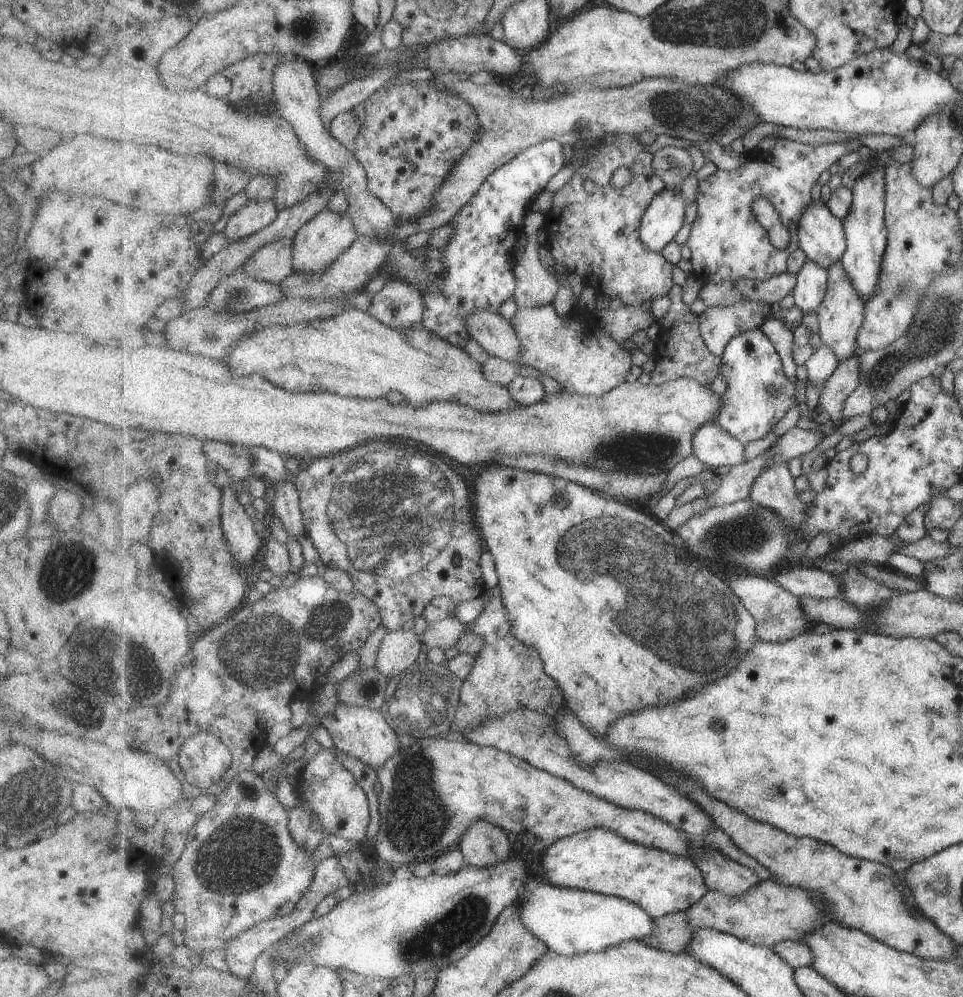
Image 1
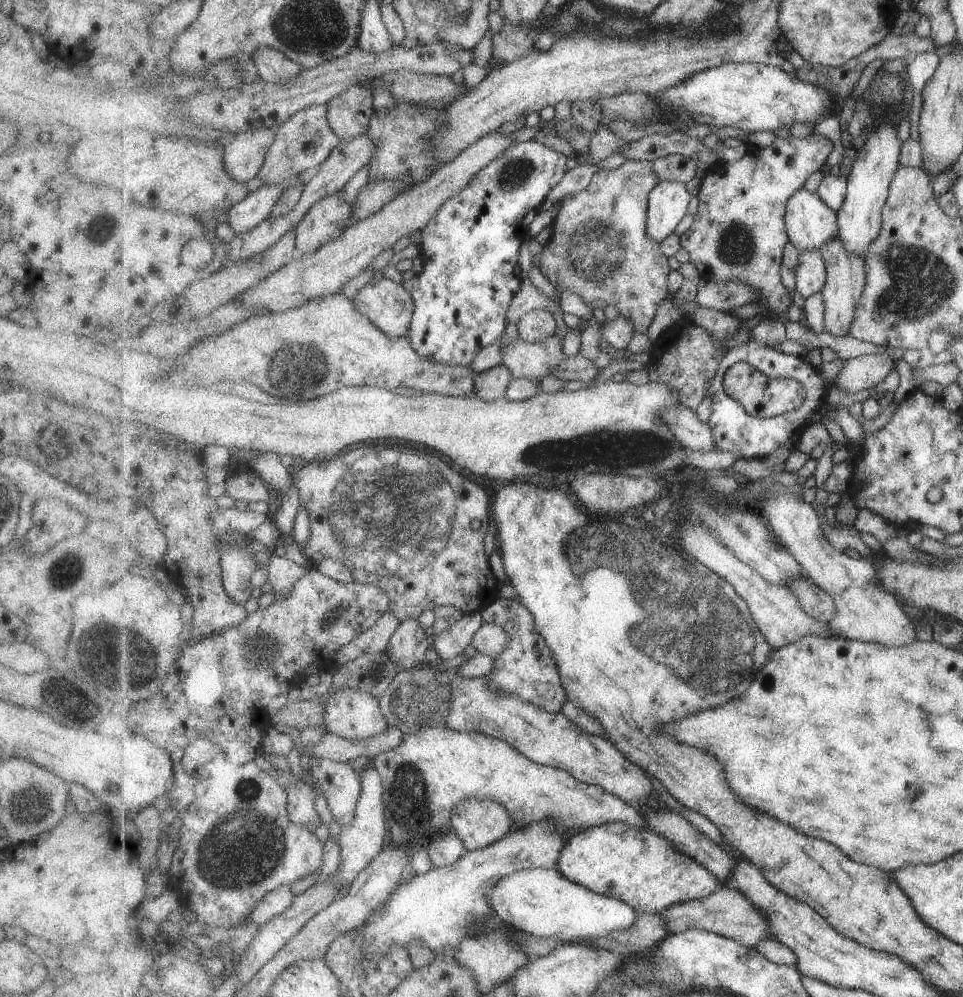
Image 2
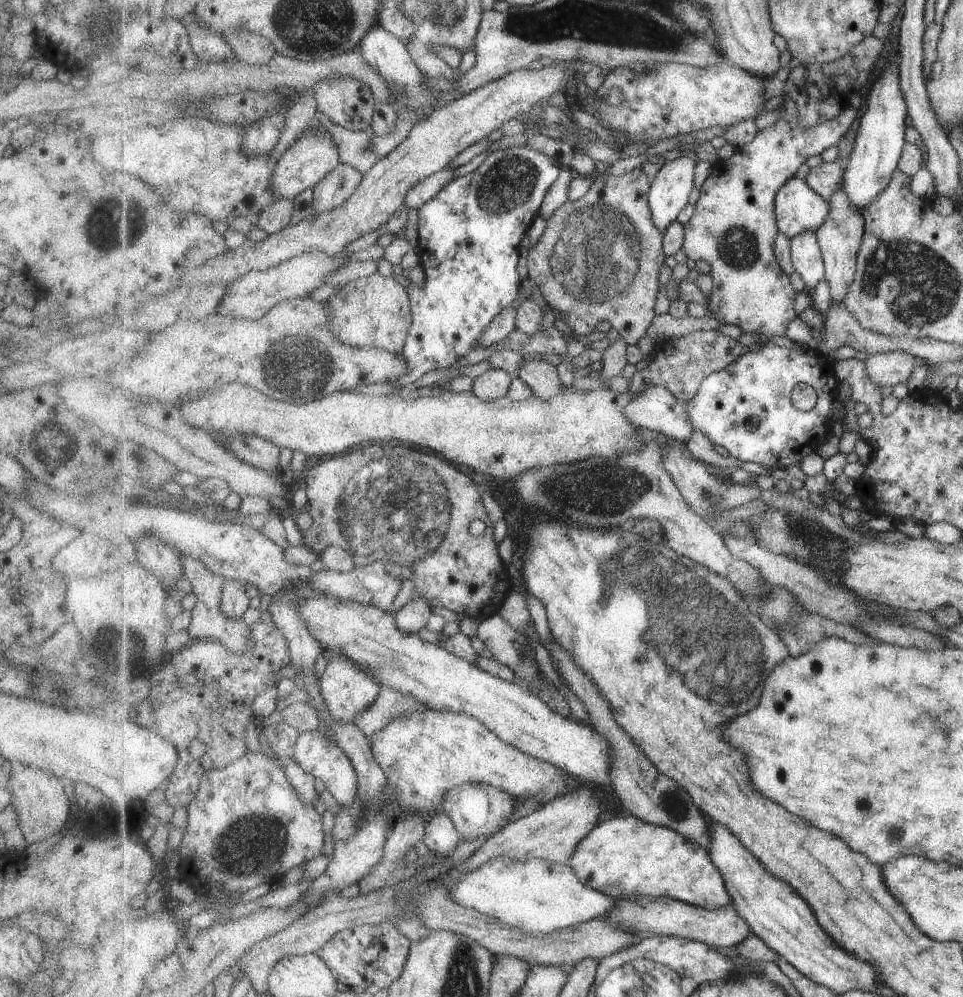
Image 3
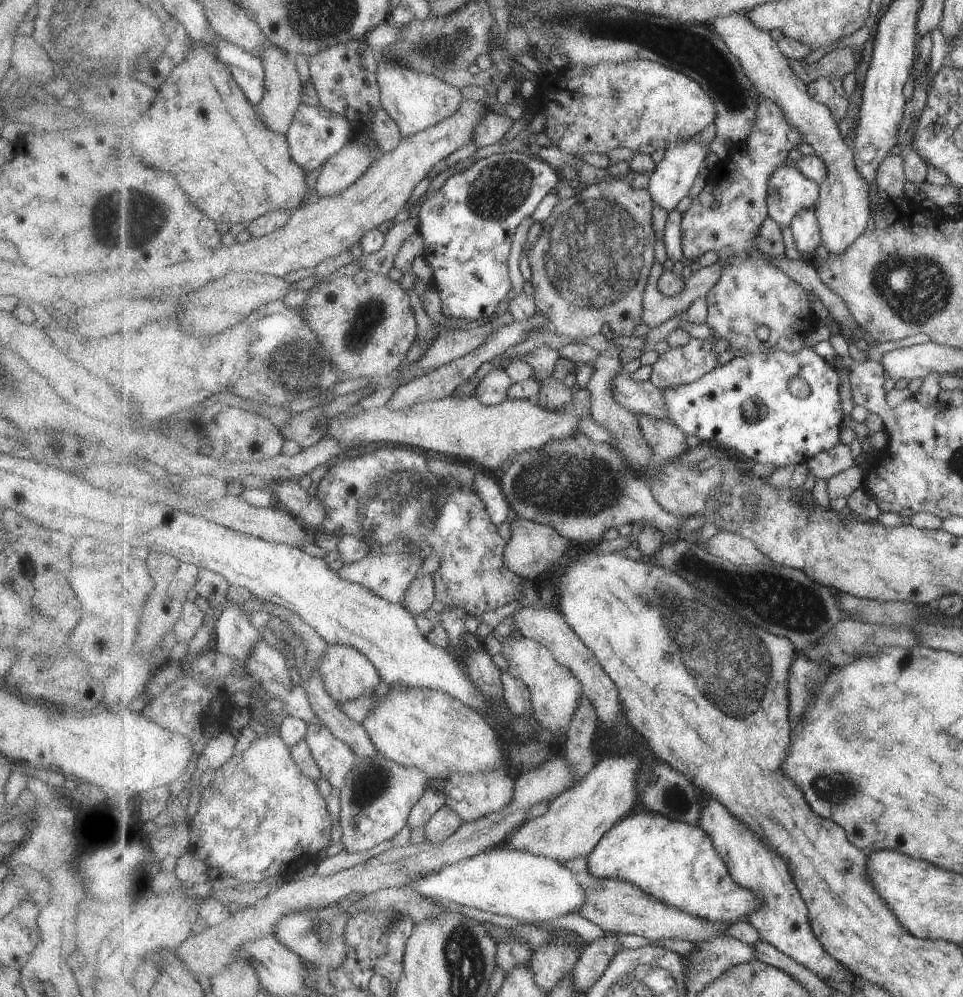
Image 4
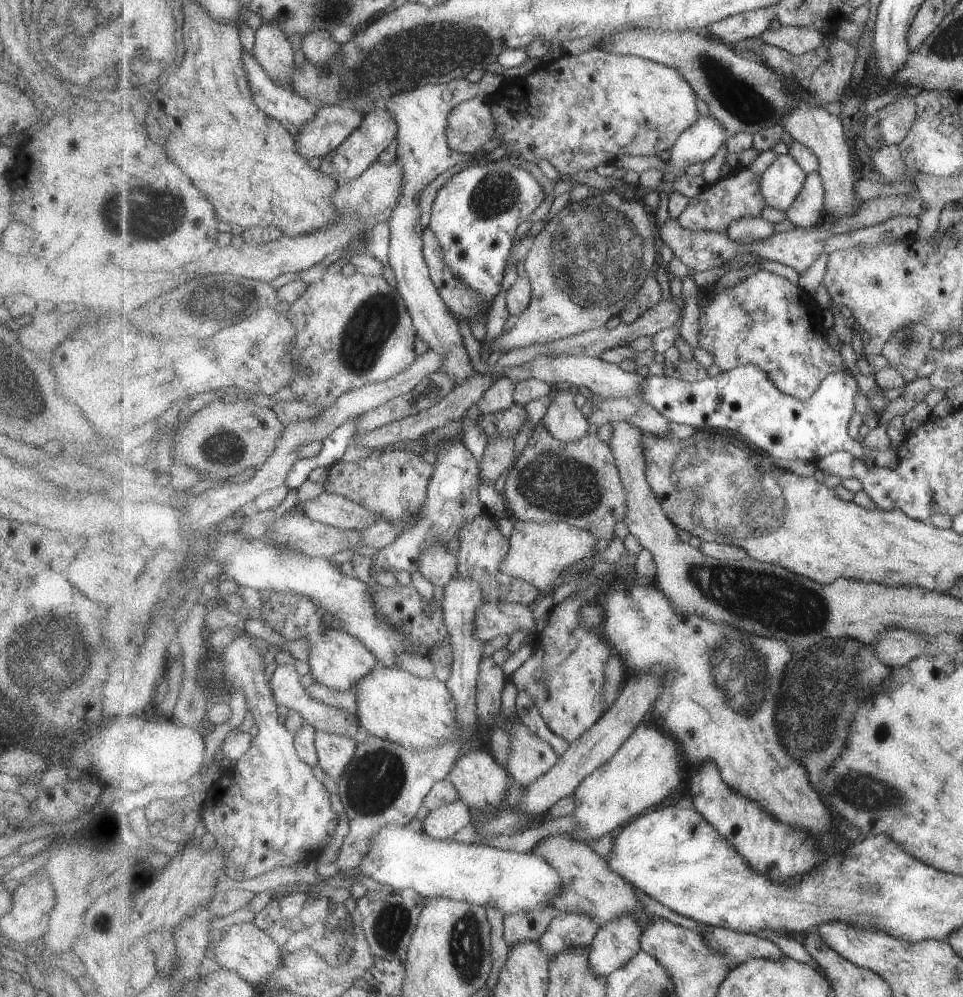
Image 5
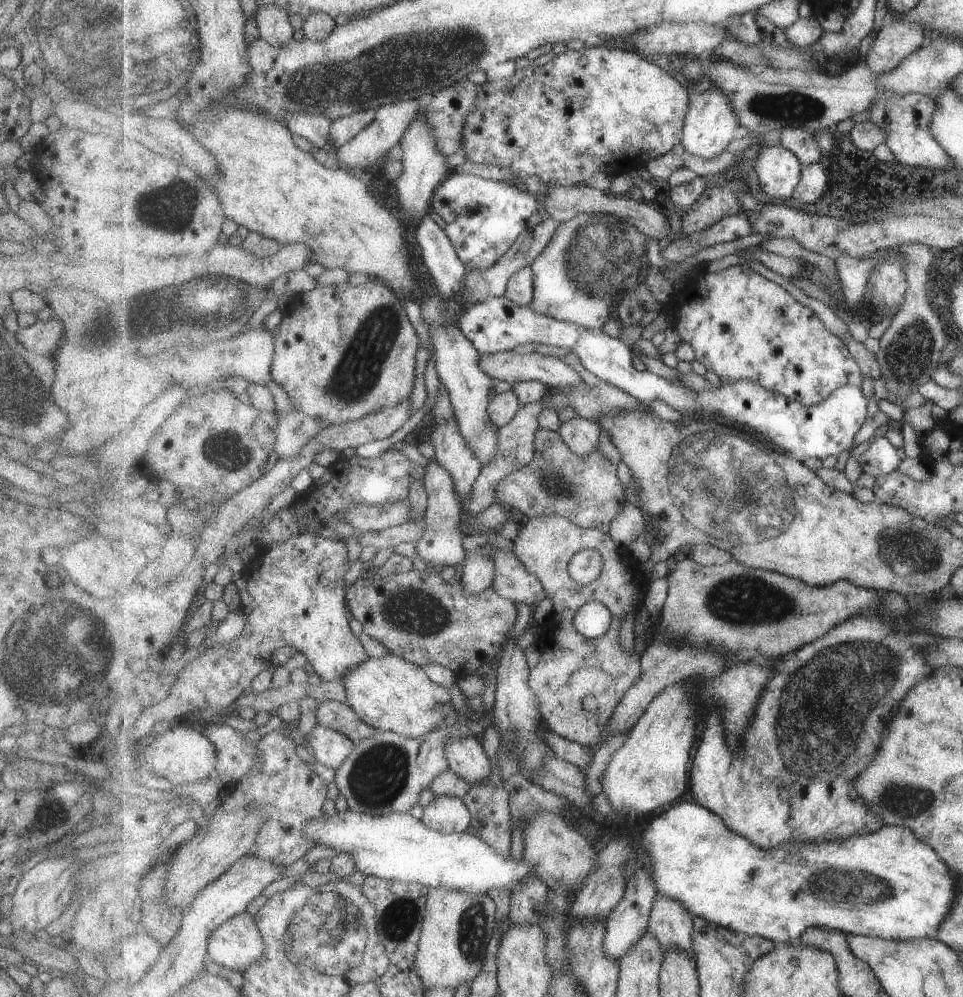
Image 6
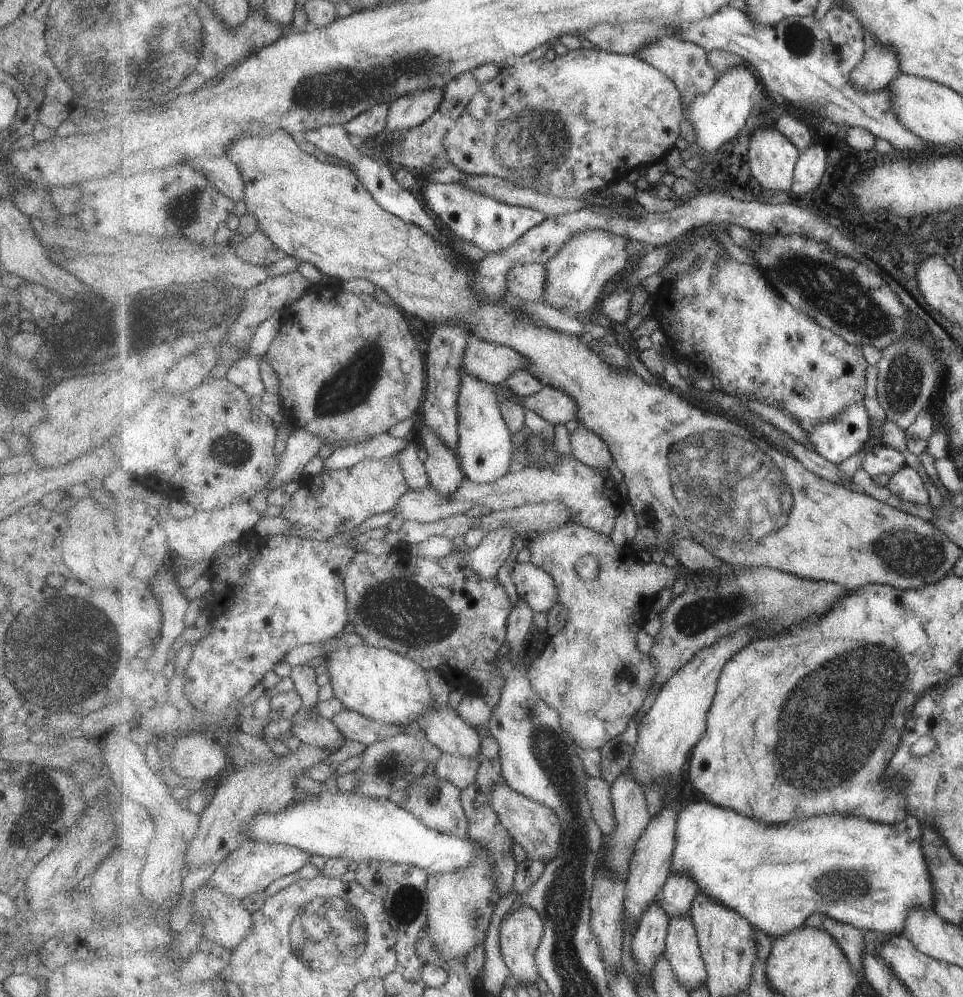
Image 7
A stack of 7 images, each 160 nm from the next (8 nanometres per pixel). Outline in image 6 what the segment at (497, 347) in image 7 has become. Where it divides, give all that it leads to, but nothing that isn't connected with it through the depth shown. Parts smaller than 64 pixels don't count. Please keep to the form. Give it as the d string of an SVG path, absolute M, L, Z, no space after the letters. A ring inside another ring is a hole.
M514 351L485 353L480 358L480 367L485 374L488 374L495 381L505 380L513 385L521 381L539 381L546 384L549 388L555 388L576 385L583 380L581 374L575 368L571 368L571 366L567 366L563 362L563 358L546 356L541 353L520 354Z

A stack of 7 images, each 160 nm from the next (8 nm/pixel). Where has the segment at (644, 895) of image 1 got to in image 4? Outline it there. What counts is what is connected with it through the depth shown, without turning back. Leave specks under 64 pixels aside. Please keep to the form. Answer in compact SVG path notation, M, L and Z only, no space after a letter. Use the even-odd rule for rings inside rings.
M641 811L629 814L604 835L588 857L590 871L596 877L618 878L635 883L660 901L710 921L736 923L750 917L762 904L755 891L741 886L733 878L730 868L714 848L714 840L703 827L671 819L663 813Z

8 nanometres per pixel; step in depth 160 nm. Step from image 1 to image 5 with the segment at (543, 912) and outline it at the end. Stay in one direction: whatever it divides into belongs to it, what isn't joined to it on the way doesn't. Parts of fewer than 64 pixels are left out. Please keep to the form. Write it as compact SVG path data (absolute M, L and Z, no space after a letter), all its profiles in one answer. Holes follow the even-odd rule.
M387 825L372 840L369 852L359 864L360 872L397 889L415 889L425 899L450 898L478 905L495 905L506 914L542 909L562 889L560 872L533 851L501 850L478 843L436 839L409 825Z

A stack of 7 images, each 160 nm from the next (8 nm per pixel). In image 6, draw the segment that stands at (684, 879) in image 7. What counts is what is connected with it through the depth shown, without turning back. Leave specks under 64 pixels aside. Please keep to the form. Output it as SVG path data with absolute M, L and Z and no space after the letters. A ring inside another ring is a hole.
M659 894L652 908L648 930L659 939L664 954L671 947L679 947L696 958L693 948L694 917L679 899Z

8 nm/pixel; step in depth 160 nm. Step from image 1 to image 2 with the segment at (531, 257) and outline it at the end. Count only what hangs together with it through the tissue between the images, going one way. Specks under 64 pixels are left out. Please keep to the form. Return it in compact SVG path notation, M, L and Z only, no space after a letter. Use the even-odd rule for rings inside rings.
M529 274L523 276L522 289L516 294L506 316L508 322L512 322L515 325L518 324L525 314L535 309L547 309L555 312L555 314L559 312L557 302L549 298L545 292L541 292L539 287L537 288L528 277Z

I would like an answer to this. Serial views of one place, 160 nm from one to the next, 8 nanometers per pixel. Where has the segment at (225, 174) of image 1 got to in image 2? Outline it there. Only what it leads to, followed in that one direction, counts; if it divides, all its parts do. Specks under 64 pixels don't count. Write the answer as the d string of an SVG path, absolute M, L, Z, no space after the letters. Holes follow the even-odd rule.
M271 127L247 131L225 142L226 169L239 182L255 178L265 164L267 153L275 142L279 128Z

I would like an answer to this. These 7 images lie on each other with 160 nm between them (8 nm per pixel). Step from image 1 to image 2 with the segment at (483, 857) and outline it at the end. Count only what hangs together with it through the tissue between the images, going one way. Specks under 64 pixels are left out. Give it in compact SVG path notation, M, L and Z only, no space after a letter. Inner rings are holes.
M466 798L451 812L451 829L461 837L468 851L489 846L513 827L513 818L507 807L492 798Z

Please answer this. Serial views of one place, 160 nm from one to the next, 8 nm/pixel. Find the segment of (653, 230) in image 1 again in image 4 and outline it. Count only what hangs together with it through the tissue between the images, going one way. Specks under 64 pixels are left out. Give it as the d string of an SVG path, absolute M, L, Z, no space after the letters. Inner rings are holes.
M693 139L681 141L676 146L669 148L662 161L657 164L655 172L650 176L648 189L654 198L654 202L671 212L677 208L677 204L689 194L691 186L695 184L695 178L704 168L705 158L709 156L709 144L696 142Z

